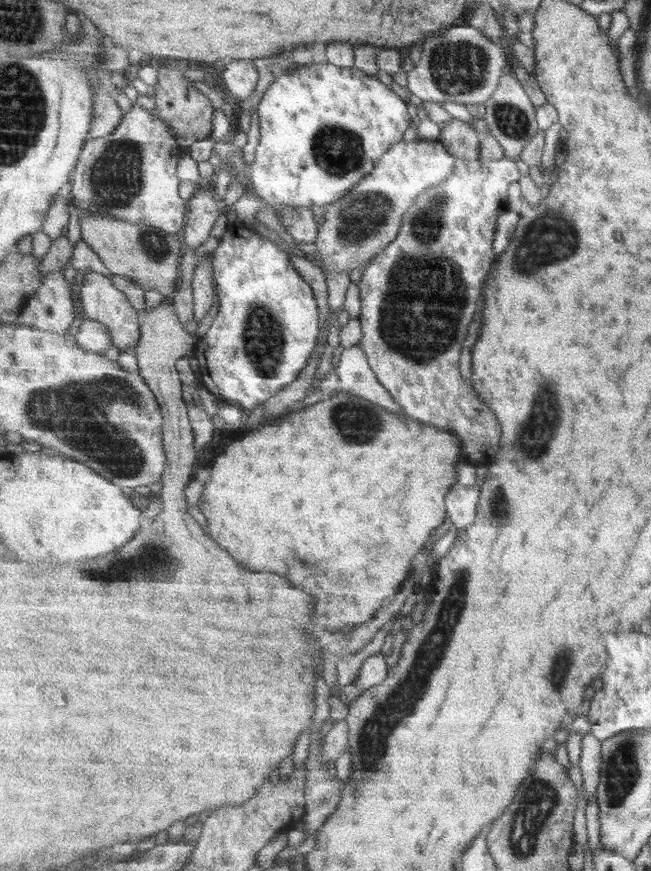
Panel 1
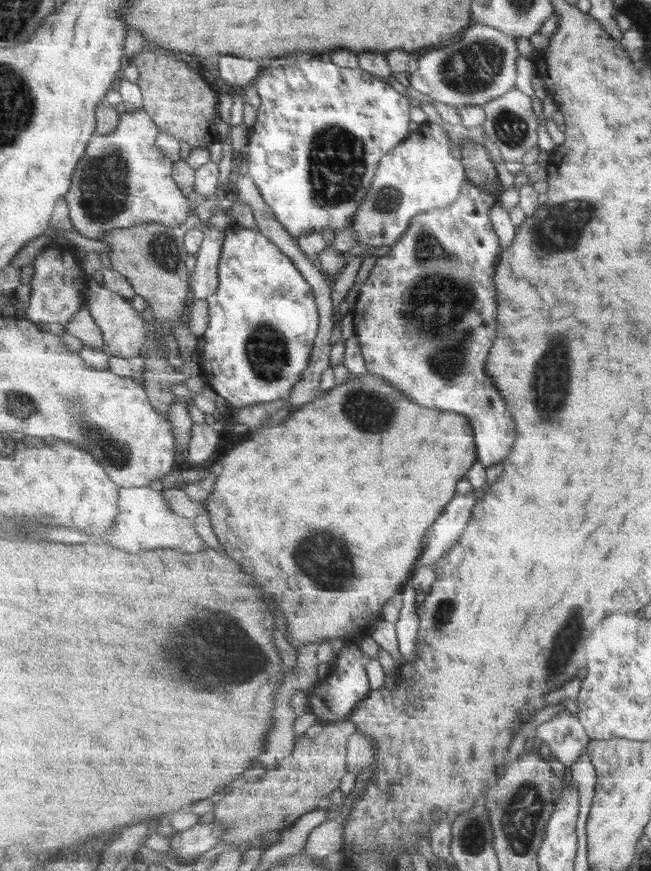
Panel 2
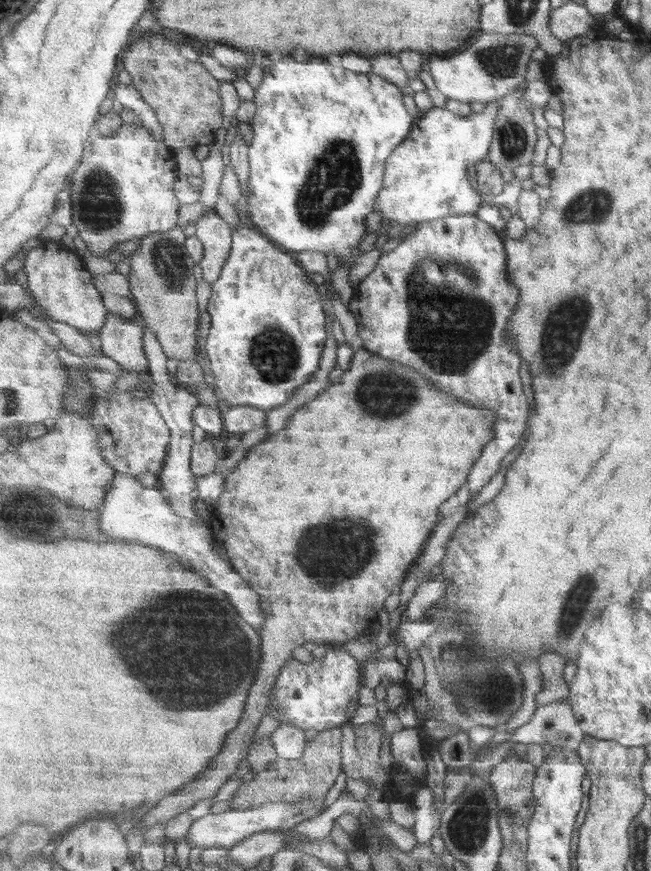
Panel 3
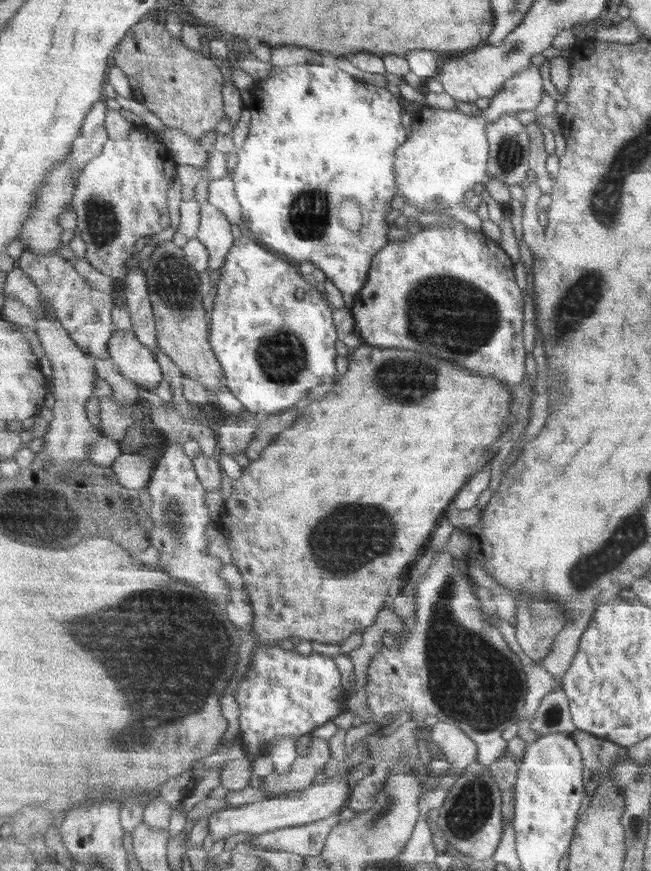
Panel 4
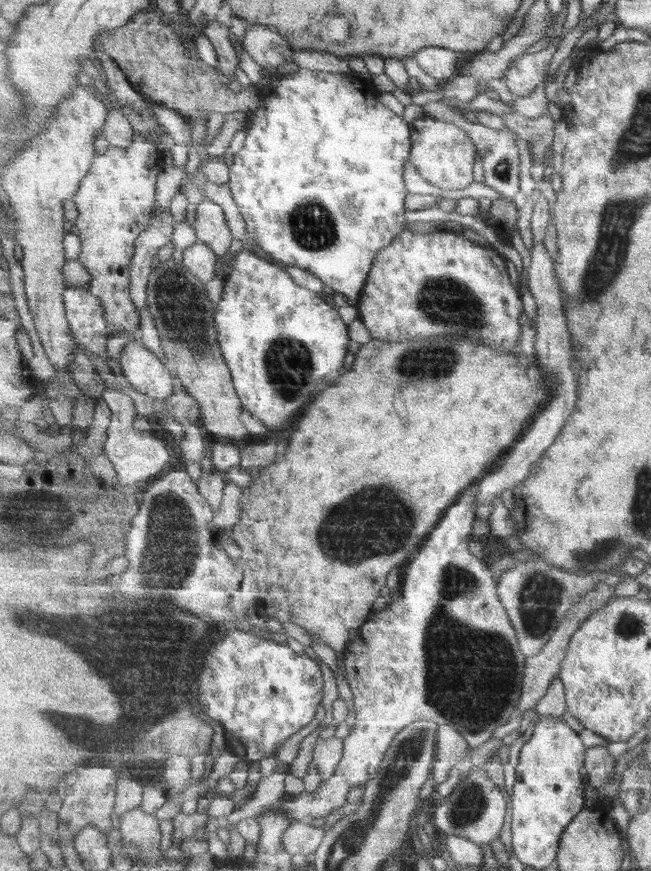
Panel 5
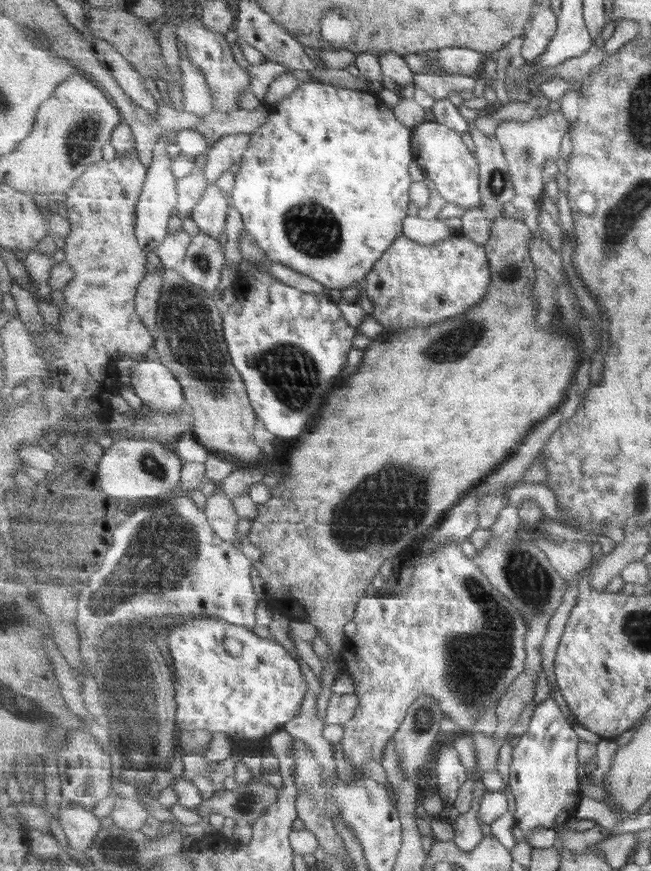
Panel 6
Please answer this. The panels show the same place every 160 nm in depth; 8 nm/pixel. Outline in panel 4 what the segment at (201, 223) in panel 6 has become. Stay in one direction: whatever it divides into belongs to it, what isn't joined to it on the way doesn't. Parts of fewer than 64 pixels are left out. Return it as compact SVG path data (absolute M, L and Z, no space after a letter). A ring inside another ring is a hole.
M209 202L202 204L198 239L209 252L210 273L220 271L227 261L231 247L235 245L236 238L233 238L231 224L221 209Z

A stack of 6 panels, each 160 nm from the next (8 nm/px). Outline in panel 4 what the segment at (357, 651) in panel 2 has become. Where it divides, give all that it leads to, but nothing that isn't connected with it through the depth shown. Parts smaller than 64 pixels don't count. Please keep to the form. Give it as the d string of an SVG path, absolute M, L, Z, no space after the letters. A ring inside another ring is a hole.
M279 645L253 647L250 670L238 685L236 699L240 706L239 718L241 745L243 752L253 760L261 756L270 756L271 745L277 738L295 738L310 736L319 726L341 716L346 694L344 694L341 672L333 657L323 656L319 652L299 654L293 650L284 650Z

